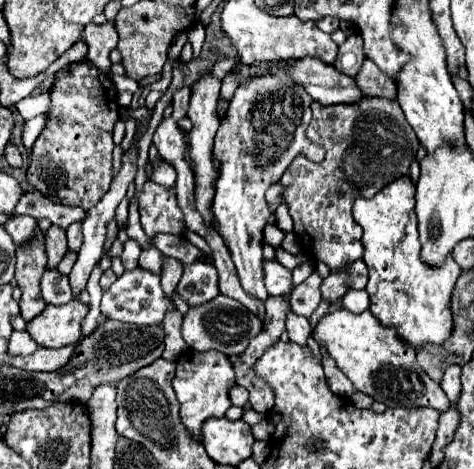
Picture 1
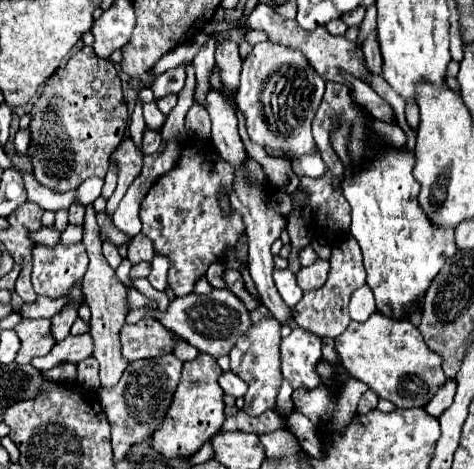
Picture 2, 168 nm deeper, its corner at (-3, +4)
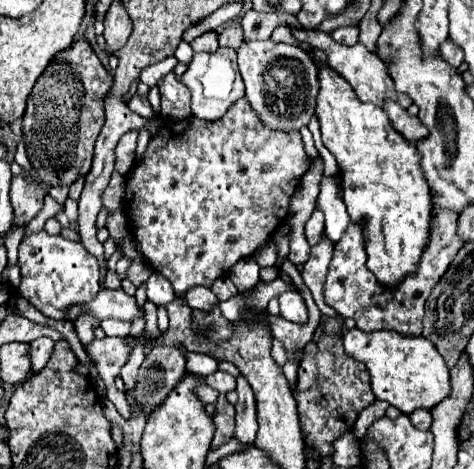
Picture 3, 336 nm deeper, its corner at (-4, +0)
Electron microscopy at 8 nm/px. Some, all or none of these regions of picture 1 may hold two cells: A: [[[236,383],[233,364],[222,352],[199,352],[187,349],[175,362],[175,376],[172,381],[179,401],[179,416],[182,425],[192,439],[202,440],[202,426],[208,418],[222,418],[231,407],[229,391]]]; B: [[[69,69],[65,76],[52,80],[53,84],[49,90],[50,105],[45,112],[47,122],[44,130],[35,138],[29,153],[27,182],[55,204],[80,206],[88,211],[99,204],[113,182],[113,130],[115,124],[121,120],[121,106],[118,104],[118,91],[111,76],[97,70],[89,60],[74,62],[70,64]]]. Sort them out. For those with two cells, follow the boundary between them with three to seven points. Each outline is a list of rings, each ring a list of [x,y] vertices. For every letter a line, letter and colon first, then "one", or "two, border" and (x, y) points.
A: one
B: one

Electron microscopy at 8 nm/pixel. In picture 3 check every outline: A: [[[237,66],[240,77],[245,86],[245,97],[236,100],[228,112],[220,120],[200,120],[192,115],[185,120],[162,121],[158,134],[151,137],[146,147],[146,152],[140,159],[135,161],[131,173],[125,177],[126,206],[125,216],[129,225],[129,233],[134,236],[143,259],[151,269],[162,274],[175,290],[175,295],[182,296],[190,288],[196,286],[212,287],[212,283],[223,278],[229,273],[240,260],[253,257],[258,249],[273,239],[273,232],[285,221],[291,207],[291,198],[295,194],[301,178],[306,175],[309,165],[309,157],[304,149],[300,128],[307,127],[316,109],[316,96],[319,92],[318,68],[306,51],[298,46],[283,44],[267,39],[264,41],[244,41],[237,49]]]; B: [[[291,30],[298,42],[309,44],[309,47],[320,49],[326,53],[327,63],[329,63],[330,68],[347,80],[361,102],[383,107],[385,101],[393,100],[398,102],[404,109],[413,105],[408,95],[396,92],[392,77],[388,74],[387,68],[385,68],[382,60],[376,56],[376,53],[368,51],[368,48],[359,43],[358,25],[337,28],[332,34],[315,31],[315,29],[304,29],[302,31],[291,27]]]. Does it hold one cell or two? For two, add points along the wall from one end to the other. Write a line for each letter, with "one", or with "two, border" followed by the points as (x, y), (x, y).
A: two, border (244, 97), (259, 119), (269, 128), (299, 131)
B: two, border (331, 34), (330, 36), (336, 42), (345, 45), (358, 43)

